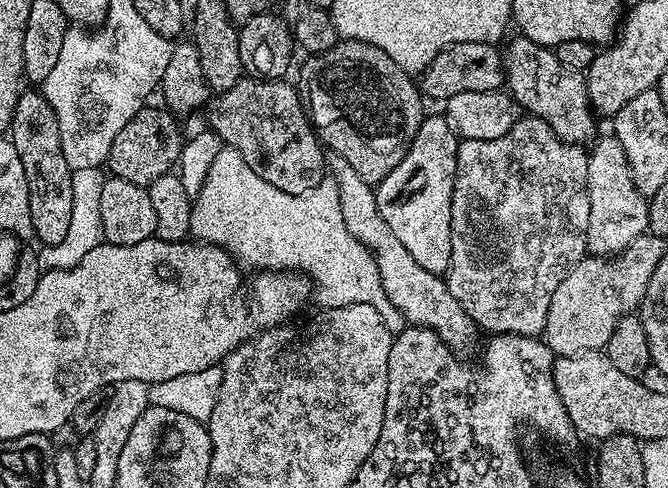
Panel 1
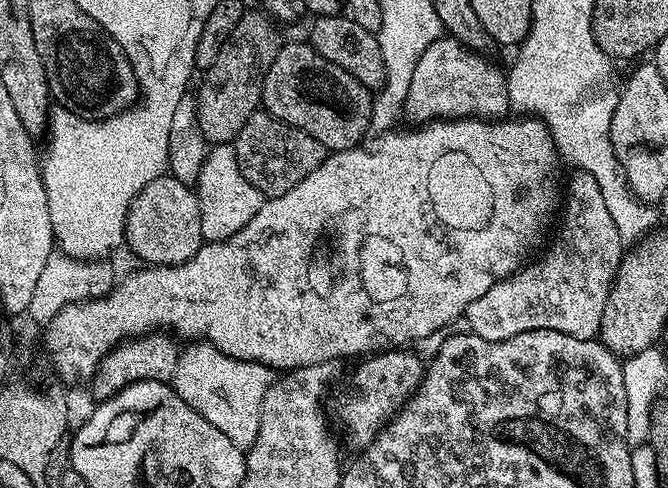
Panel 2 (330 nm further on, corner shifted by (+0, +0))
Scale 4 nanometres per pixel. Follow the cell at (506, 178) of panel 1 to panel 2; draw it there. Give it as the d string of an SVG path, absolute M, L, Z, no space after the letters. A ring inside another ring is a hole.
M577 171L575 175L566 184L566 199L562 204L564 221L560 224L560 233L544 260L521 267L519 272L490 286L490 290L486 290L478 302L470 302L466 324L473 336L486 338L490 342L502 342L530 330L558 330L574 338L591 340L599 333L612 281L616 279L616 271L620 268L626 245L618 234L618 226L614 226L614 218L610 218L610 209L602 198L602 190L598 190L598 182L594 182L594 178L586 172Z

